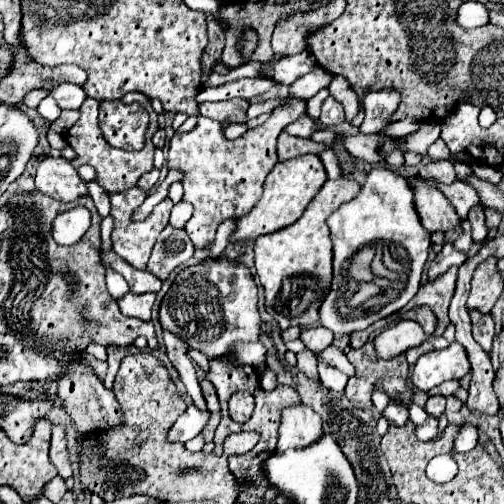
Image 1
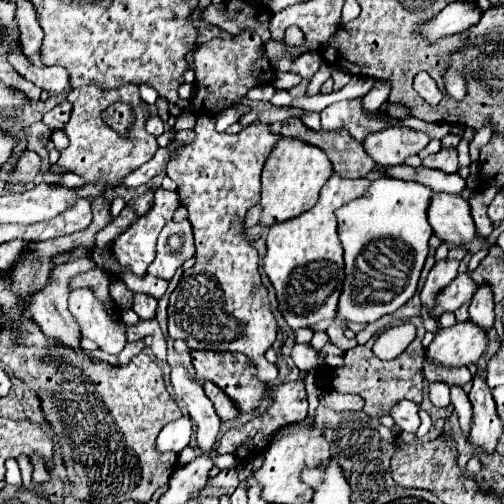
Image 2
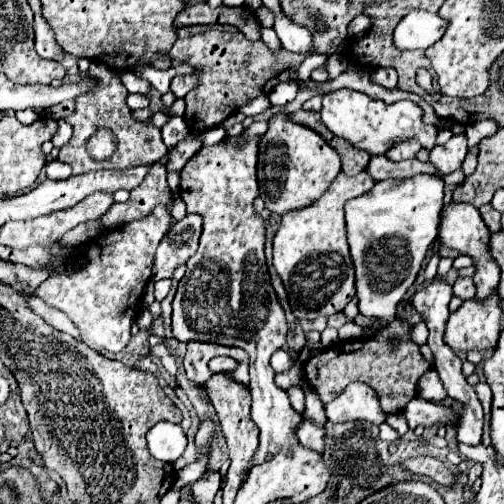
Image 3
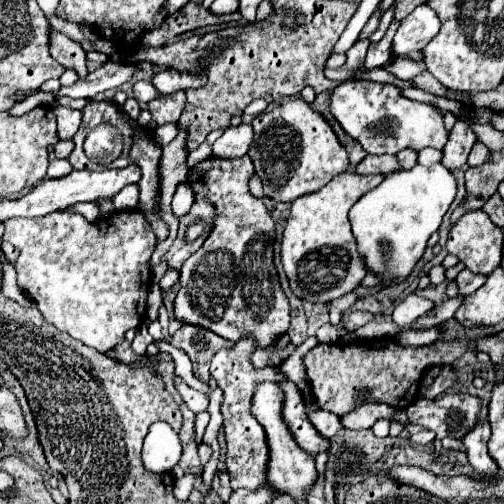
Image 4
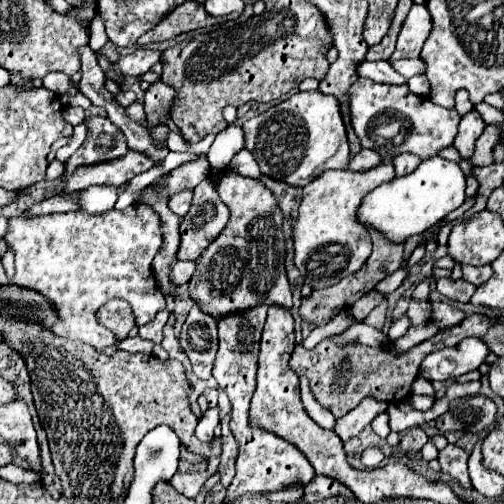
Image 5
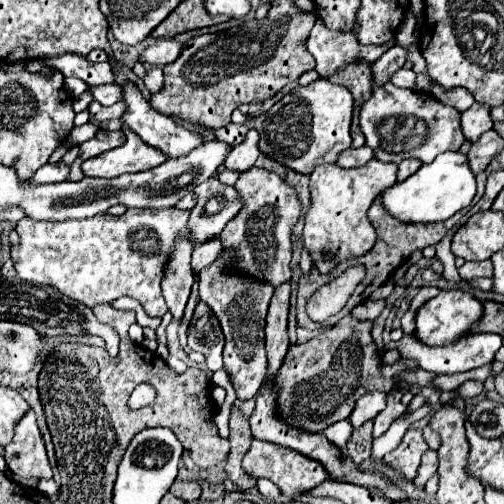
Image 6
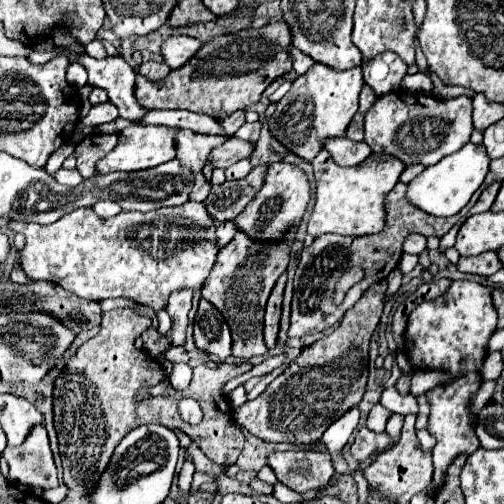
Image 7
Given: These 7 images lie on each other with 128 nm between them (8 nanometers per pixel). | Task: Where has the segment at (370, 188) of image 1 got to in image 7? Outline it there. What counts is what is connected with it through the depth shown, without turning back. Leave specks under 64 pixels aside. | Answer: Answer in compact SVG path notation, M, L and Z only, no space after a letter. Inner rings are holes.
M468 142L458 152L444 156L438 164L426 166L424 172L408 184L406 200L430 216L454 216L470 202L472 194L484 182L488 164L490 164L490 160L488 160L488 154L484 152L484 146L482 144L476 146L476 144Z

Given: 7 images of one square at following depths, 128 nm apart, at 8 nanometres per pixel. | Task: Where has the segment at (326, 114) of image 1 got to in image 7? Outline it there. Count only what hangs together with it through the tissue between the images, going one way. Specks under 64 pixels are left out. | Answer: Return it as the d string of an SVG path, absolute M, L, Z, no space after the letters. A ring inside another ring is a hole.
M406 90L378 96L374 106L366 112L364 134L372 152L390 154L404 164L436 164L440 158L462 148L472 134L472 100L466 96L454 100L440 100L432 94L410 94ZM428 118L428 122L424 122ZM406 124L406 136L404 136Z

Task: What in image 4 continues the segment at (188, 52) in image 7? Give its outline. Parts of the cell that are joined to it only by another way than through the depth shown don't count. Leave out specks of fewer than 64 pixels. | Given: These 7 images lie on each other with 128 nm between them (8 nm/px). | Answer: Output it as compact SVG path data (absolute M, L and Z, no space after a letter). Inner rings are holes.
M106 62L98 70L90 72L84 80L74 82L72 86L60 86L56 92L56 98L68 96L68 98L94 98L100 92L120 88L122 84L130 82L136 66L134 64L116 64L116 62Z

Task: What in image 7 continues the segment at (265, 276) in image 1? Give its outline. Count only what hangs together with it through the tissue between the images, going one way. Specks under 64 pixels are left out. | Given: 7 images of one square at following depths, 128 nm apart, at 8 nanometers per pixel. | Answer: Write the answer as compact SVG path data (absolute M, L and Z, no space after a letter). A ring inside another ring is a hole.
M326 150L312 160L316 178L316 206L308 220L308 234L318 238L322 234L342 236L366 236L378 234L384 228L384 196L396 186L404 164L388 154L370 154L358 166L342 168L334 164Z

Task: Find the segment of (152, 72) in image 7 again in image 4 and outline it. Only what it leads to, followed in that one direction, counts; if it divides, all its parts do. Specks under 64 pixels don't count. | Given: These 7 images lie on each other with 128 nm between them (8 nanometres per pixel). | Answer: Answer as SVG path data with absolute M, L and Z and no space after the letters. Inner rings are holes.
M174 92L174 94L152 100L148 104L148 110L150 110L154 122L160 126L160 124L166 124L166 122L178 122L178 118L184 110L184 104L186 104L186 94Z

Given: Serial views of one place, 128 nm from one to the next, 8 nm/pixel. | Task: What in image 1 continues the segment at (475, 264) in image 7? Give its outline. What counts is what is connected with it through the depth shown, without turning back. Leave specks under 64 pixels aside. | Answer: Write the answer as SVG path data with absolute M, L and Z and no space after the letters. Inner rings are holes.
M450 268L444 272L444 276L438 276L436 280L422 284L418 294L405 306L405 312L410 308L424 306L424 304L428 304L434 310L434 314L438 316L438 326L434 330L434 336L442 336L446 326L450 324L448 300L452 298L452 288L456 284L456 272L458 268Z

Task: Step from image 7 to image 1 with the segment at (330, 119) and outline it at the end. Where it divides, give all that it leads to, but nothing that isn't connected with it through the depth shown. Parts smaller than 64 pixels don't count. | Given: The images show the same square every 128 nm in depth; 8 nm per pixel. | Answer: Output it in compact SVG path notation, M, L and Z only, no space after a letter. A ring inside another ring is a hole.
M304 154L298 158L286 160L282 164L276 164L274 170L264 180L262 198L256 202L256 206L248 214L244 214L236 220L236 228L230 234L230 242L236 244L236 242L256 240L258 236L272 234L272 232L278 232L280 228L294 224L302 216L308 202L316 196L316 192L322 188L324 182L326 182L326 170L324 170L320 158L314 154Z

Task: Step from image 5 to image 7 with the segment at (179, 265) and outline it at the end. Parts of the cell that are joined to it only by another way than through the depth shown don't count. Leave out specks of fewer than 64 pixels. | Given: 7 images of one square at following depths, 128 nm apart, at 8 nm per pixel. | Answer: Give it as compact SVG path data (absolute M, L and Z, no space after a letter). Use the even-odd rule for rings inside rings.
M224 222L216 226L216 246L222 248L224 244L228 244L236 234L236 228L232 228L232 222Z

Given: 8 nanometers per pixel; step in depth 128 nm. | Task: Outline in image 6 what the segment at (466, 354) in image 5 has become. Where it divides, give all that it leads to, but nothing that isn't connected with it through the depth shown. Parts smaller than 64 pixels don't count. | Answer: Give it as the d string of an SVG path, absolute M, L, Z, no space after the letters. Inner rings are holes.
M407 311L401 319L401 327L404 331L404 336L396 348L400 350L402 358L408 358L420 364L422 370L434 374L434 376L442 376L442 374L458 374L458 372L468 372L474 368L480 368L484 364L490 364L494 360L496 350L502 346L500 336L496 334L468 334L448 346L426 346L420 340L416 340L413 335L412 327L415 326L415 313ZM418 344L418 346L416 346ZM422 344L422 346L420 346Z

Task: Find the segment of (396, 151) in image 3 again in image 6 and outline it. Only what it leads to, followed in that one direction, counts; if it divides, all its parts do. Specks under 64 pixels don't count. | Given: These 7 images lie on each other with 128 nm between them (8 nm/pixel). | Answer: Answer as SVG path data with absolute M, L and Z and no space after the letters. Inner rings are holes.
M416 158L402 160L402 162L400 162L400 166L398 166L398 180L400 180L400 182L402 182L402 180L406 180L406 178L408 178L408 176L412 176L420 166L422 166L422 164L420 164L420 160L416 160Z

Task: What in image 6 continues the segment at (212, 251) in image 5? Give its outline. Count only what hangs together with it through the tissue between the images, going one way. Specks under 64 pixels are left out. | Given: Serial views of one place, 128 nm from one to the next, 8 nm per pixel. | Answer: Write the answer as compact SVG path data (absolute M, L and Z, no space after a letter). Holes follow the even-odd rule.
M252 168L240 174L234 188L242 198L242 208L224 226L220 234L222 248L234 250L234 260L228 262L228 272L242 274L258 282L266 282L270 286L290 282L292 280L290 232L300 216L300 202L296 198L296 190L290 188L278 174L262 168Z

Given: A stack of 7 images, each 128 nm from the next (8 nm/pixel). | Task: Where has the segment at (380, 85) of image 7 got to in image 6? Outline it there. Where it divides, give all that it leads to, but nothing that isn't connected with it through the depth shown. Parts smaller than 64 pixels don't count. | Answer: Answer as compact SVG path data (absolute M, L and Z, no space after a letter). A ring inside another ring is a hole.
M392 46L386 54L382 54L376 64L372 64L372 74L376 78L376 84L384 84L390 80L390 76L400 70L406 62L406 48L402 46Z

